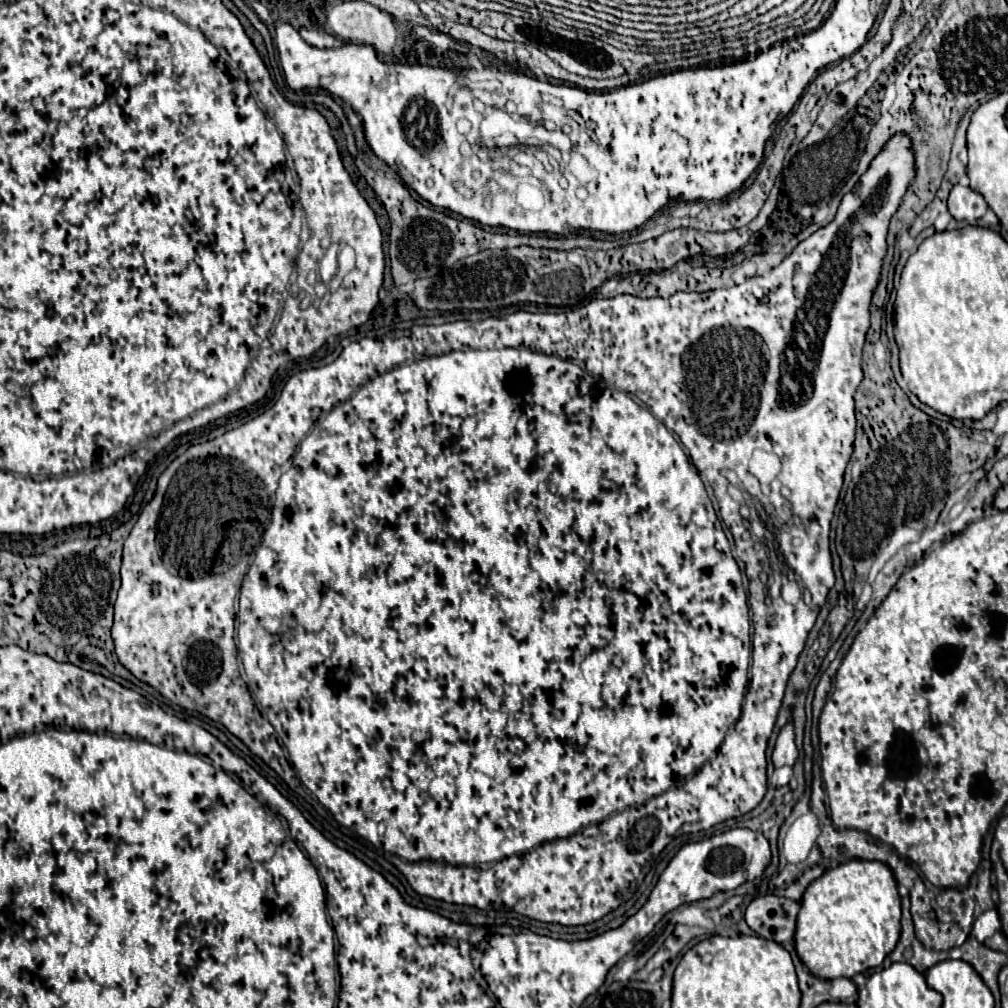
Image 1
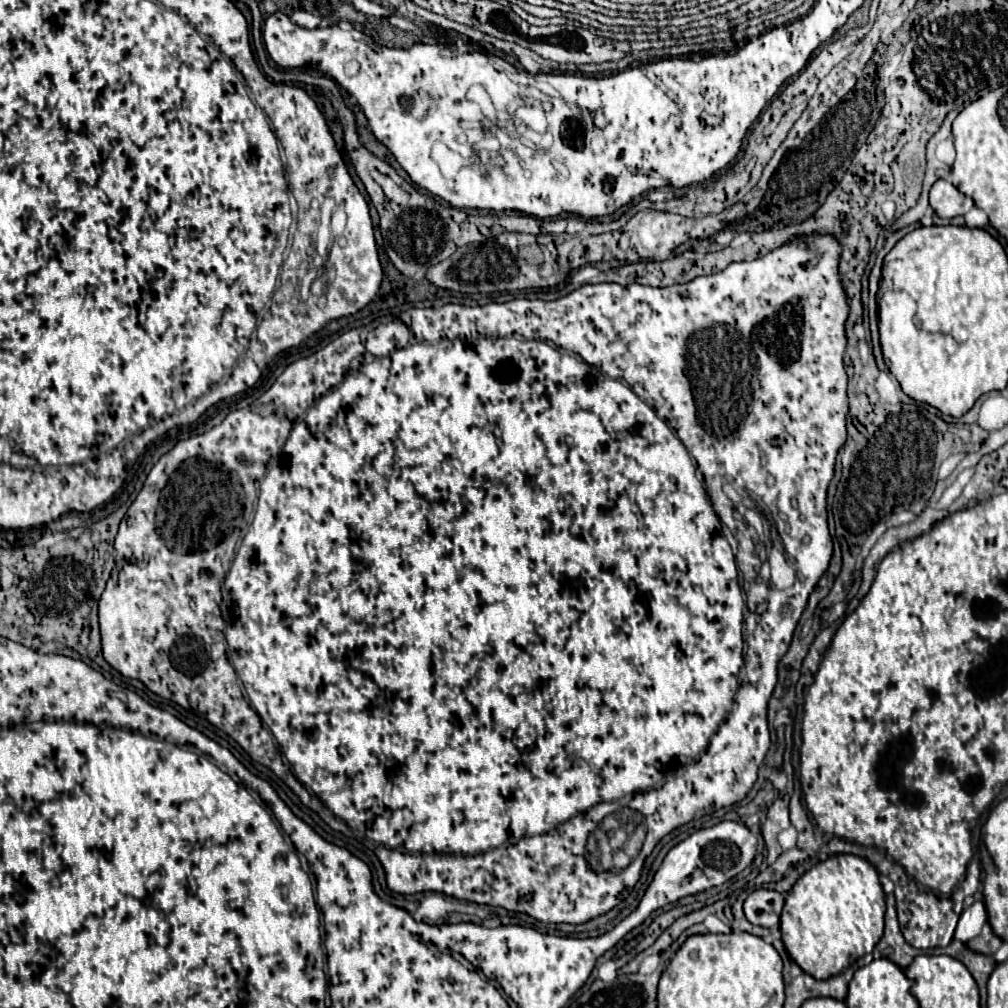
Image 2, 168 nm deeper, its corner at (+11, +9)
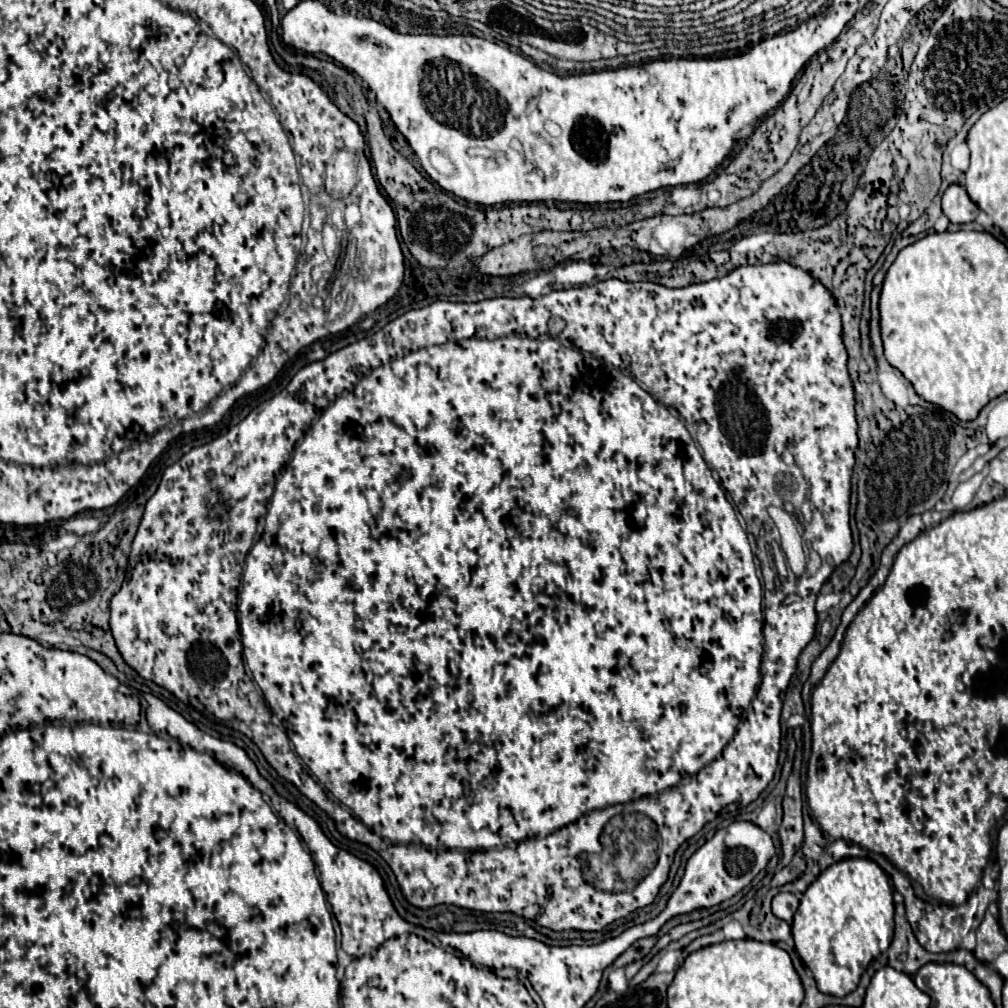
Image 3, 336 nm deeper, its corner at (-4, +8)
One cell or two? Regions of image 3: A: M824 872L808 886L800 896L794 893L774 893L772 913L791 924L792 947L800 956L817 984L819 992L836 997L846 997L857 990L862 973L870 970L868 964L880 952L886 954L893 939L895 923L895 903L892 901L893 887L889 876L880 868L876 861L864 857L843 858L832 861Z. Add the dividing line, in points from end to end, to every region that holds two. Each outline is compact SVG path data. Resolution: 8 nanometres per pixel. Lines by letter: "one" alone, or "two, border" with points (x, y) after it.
A: two, border (800, 896), (795, 910), (791, 923)

